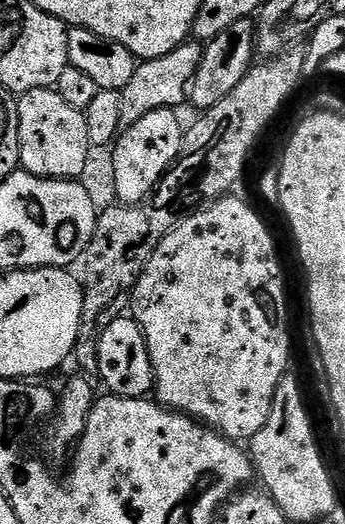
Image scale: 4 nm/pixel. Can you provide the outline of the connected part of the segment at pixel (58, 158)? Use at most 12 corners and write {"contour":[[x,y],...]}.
{"contour":[[24,91],[19,162],[46,179],[87,167],[84,112]]}

